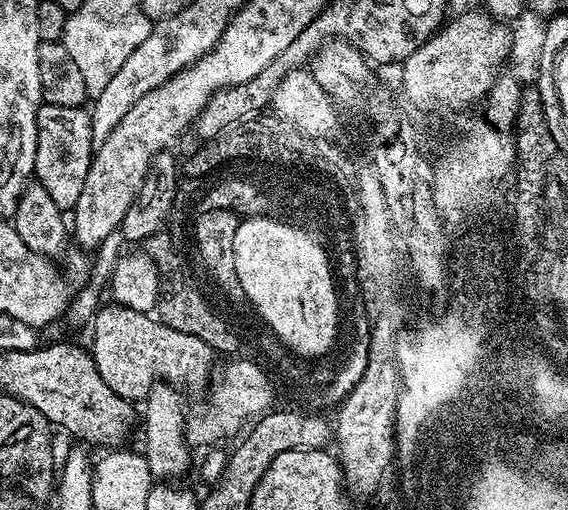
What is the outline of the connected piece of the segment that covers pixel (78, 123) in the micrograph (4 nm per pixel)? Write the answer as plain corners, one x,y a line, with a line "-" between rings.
42,104
37,113
37,151
33,171
36,184
44,187
61,210
76,210
94,154
93,118
82,106

